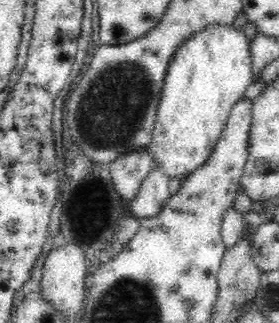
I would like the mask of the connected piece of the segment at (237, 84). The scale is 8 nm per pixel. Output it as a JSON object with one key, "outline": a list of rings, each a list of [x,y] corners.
{"outline":[[[212,27],[193,34],[175,52],[165,76],[161,102],[148,152],[154,166],[168,180],[184,181],[203,166],[213,152],[230,110],[253,82],[249,45],[251,40],[231,27]]]}

